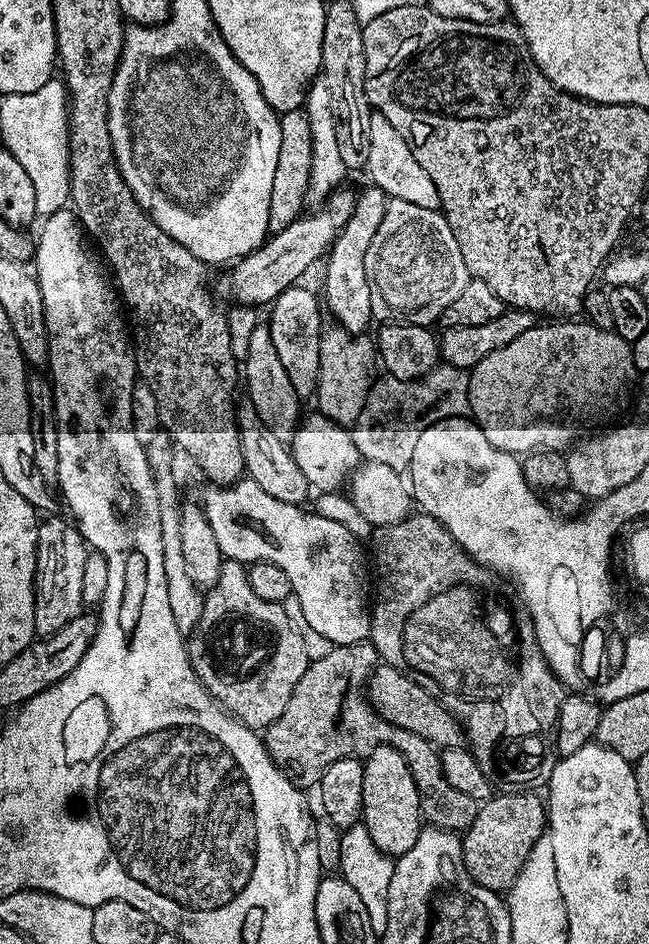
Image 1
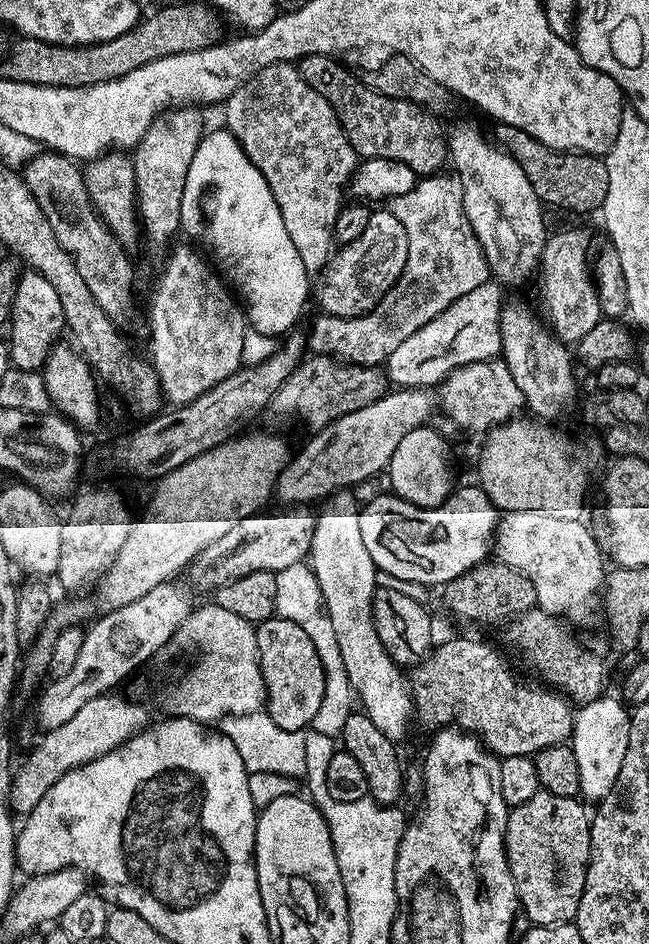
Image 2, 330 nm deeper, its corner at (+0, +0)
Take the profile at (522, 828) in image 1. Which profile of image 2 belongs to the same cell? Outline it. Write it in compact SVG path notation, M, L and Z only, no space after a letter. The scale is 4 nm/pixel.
M539 791L530 798L530 802L522 802L517 808L508 813L508 833L504 836L504 847L508 857L509 872L513 876L514 886L517 887L517 898L522 912L532 919L531 923L536 926L547 926L550 924L570 924L575 921L578 914L578 906L582 902L582 894L586 886L586 874L590 867L588 859L592 856L592 828L588 825L588 812L580 805L581 801L575 796L555 796L546 791Z

